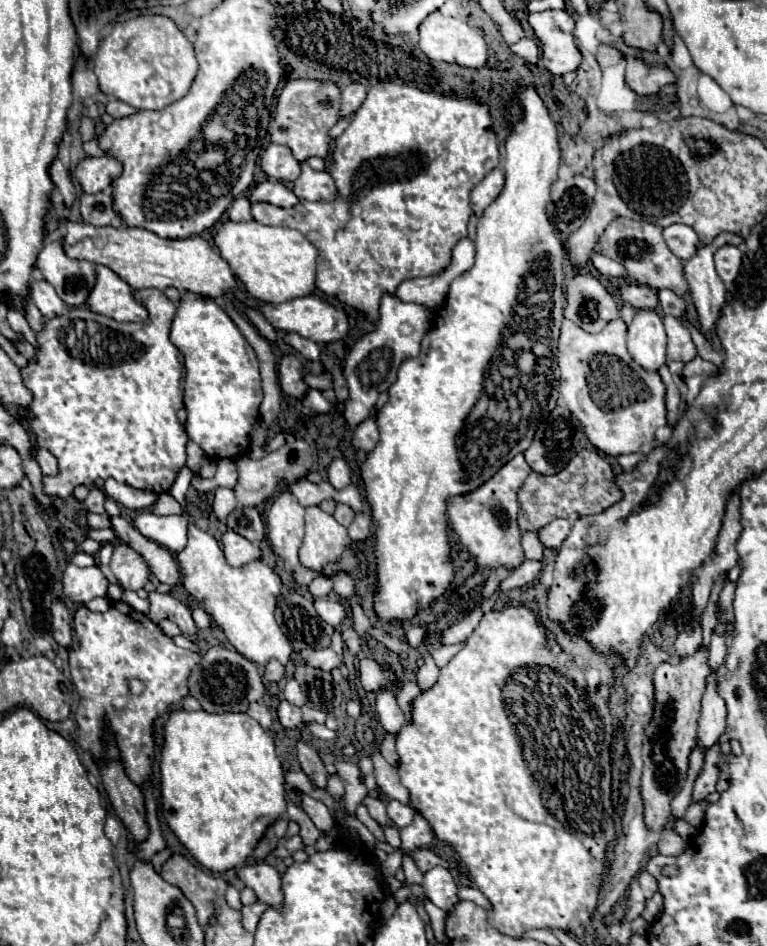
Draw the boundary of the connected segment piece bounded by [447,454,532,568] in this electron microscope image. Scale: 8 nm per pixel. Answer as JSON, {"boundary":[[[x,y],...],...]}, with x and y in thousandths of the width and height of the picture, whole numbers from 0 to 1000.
{"boundary":[[[670,482],[662,490],[657,490],[636,510],[623,514],[610,522],[600,522],[600,526],[584,526],[583,547],[592,562],[600,567],[600,573],[613,581],[621,594],[631,600],[675,600],[683,594],[678,579],[678,558],[673,554],[673,520],[691,501],[691,493],[683,482]]]}

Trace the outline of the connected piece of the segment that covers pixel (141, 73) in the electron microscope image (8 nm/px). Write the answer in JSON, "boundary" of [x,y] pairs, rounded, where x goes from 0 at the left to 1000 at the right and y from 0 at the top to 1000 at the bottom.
{"boundary":[[[206,15],[149,25],[123,59],[130,95],[180,116],[209,116],[235,106],[245,97],[256,74],[258,66],[245,40],[222,19]]]}

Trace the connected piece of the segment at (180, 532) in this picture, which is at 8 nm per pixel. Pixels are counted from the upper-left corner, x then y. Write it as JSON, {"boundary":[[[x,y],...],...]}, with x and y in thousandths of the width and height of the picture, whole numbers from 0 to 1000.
{"boundary":[[[193,539],[180,541],[172,550],[175,558],[190,569],[216,577],[222,584],[235,584],[243,577],[243,545],[203,545]]]}

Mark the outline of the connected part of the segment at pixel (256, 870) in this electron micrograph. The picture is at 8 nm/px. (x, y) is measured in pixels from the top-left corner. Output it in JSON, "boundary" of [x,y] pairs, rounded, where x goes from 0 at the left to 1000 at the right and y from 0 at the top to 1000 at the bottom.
{"boundary":[[[329,911],[308,920],[310,928],[334,943],[336,951],[347,958],[365,958],[368,956],[368,941],[365,941],[365,924],[347,911]]]}

